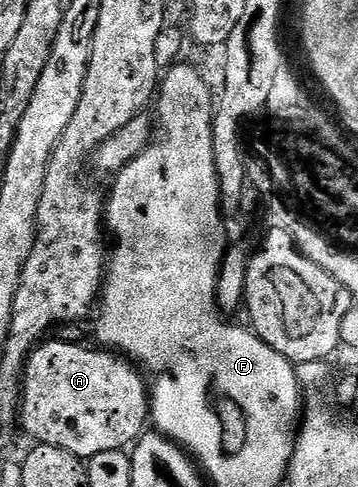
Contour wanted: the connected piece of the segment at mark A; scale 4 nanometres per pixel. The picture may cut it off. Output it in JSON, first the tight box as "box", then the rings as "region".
{"box":[19,341,150,461],"region":[[[50,341],[38,342],[37,346],[29,352],[23,363],[23,374],[21,376],[20,402],[19,402],[19,424],[27,434],[33,438],[32,442],[37,445],[55,445],[59,449],[67,449],[67,453],[78,455],[83,461],[90,461],[96,455],[109,455],[112,451],[121,451],[132,448],[137,440],[141,438],[150,418],[149,409],[150,396],[147,394],[147,379],[144,374],[128,359],[108,349],[96,349],[92,351],[89,347],[80,347],[77,343],[49,343]]]}

